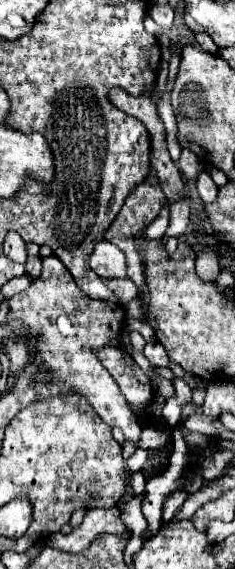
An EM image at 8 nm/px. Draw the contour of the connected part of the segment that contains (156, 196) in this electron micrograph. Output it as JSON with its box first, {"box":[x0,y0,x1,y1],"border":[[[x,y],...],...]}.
{"box":[105,177,165,291],"border":[[[151,177],[151,183],[141,183],[141,185],[127,197],[127,201],[123,203],[119,215],[115,217],[115,221],[111,223],[111,227],[109,227],[107,233],[105,233],[105,239],[111,241],[111,243],[115,243],[115,245],[125,253],[125,257],[127,257],[127,277],[137,285],[139,291],[143,291],[145,275],[143,275],[141,259],[139,259],[139,255],[137,255],[137,251],[135,251],[133,237],[143,229],[145,223],[151,223],[151,221],[157,217],[157,213],[159,213],[159,209],[161,209],[163,203],[165,203],[165,195],[163,195],[163,191],[161,191],[161,187],[159,187],[159,179],[157,179],[157,177]]]}

